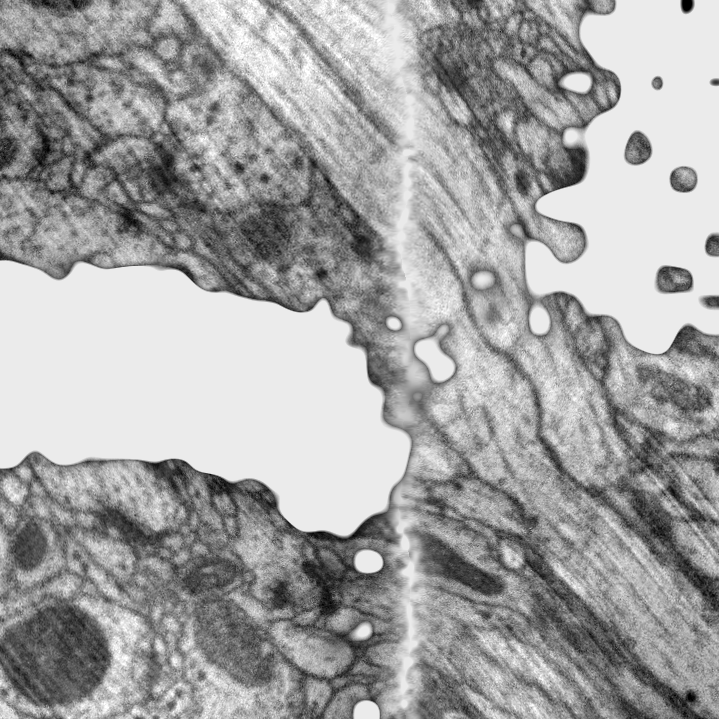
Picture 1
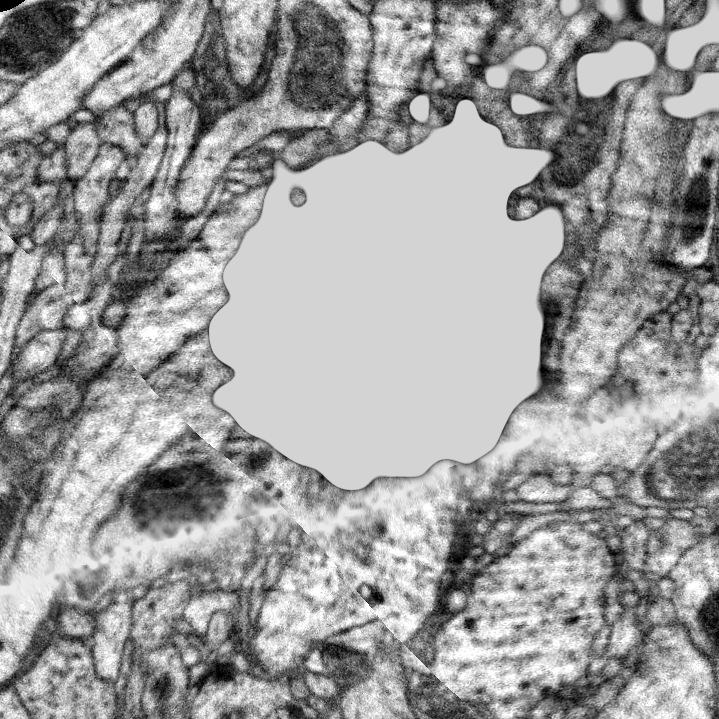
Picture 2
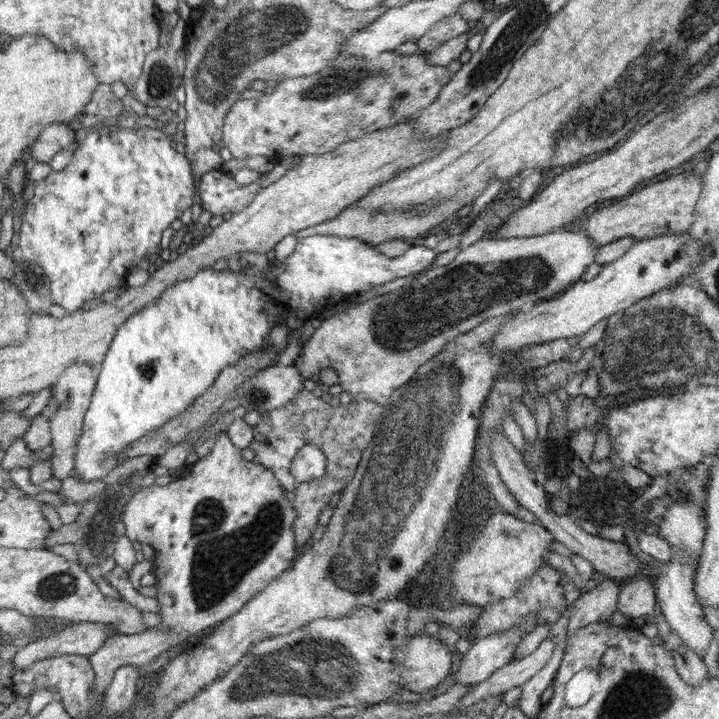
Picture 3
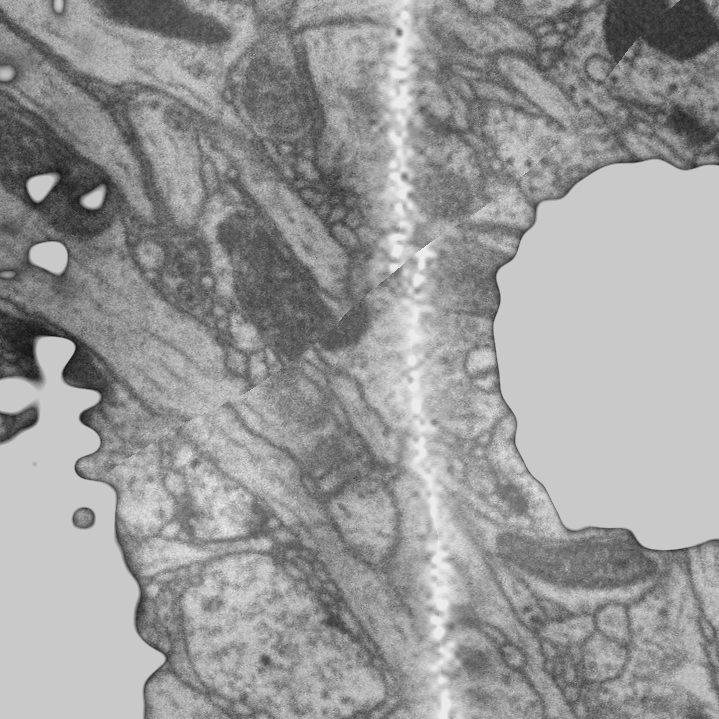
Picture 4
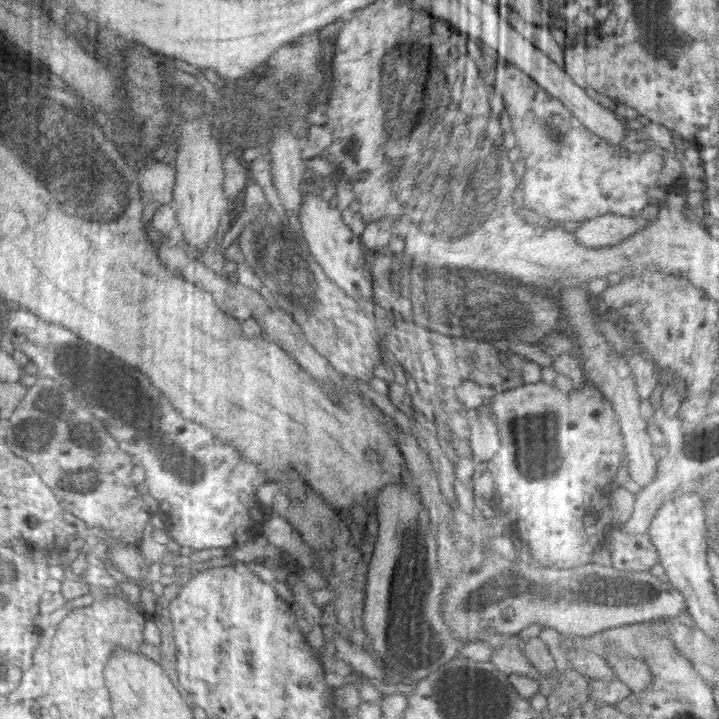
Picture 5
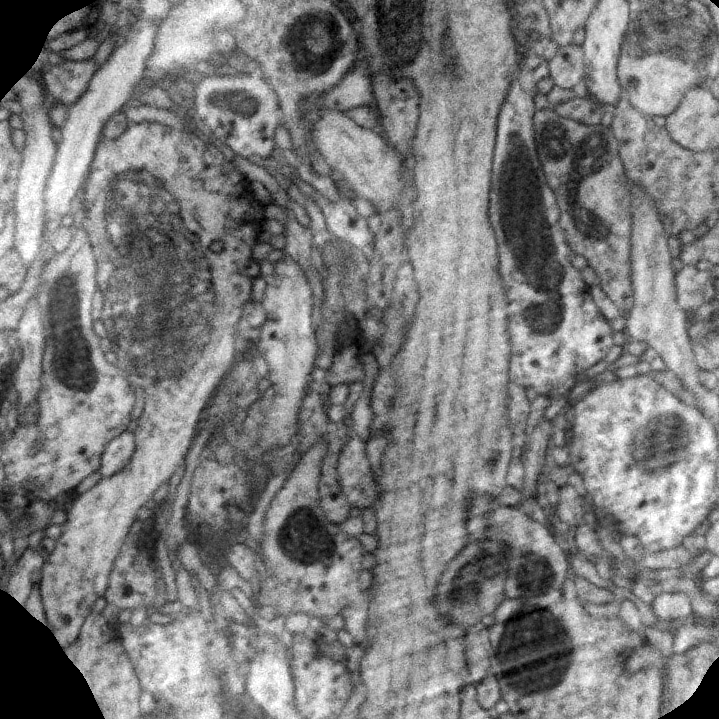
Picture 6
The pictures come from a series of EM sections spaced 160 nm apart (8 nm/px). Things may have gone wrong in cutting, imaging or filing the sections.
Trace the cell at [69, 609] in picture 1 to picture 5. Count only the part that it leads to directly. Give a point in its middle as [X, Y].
[87, 637]

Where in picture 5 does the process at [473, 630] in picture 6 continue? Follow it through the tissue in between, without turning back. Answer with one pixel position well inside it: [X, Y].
[507, 657]

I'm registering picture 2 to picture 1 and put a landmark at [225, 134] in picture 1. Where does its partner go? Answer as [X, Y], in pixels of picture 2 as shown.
[185, 515]

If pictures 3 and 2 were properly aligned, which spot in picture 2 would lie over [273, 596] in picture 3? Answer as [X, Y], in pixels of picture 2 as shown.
[121, 449]

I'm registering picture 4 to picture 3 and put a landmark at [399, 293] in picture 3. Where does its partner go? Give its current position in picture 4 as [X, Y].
[277, 348]

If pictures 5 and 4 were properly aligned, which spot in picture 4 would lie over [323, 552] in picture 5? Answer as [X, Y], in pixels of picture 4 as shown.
[337, 539]

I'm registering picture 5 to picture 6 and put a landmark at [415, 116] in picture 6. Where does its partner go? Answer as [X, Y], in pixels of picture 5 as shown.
[136, 249]

